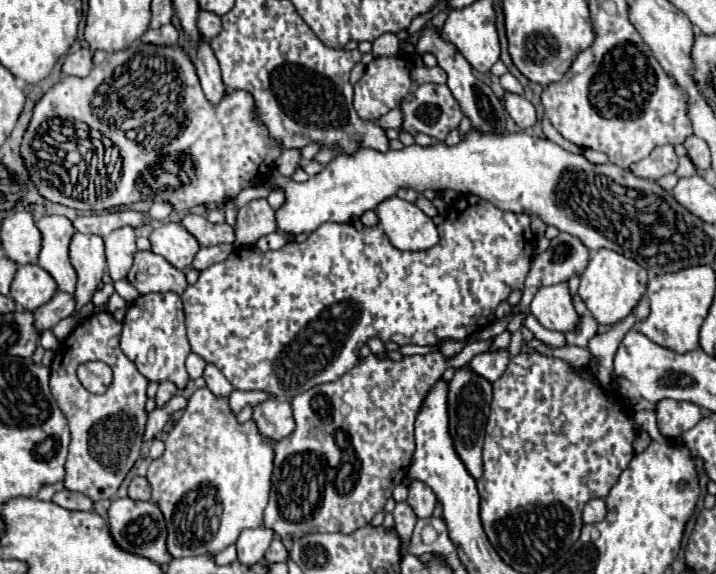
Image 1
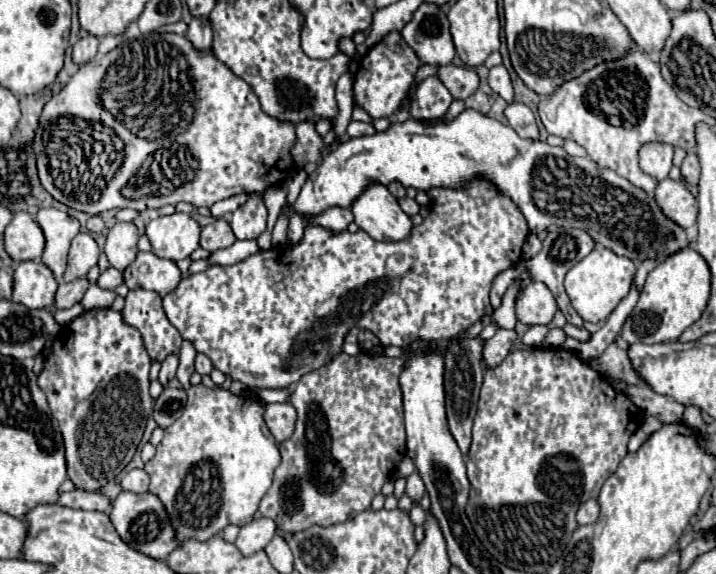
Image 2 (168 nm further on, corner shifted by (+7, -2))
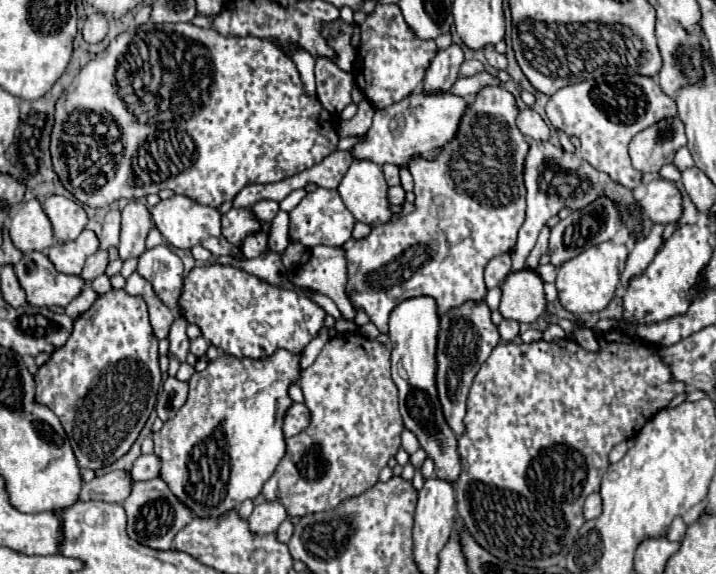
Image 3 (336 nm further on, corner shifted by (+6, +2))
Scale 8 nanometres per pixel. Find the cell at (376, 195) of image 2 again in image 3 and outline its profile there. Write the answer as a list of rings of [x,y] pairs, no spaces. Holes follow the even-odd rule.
[[[353,161],[337,187],[345,207],[353,217],[367,225],[389,223],[393,217],[391,203],[387,199],[387,183],[381,167],[369,161]]]

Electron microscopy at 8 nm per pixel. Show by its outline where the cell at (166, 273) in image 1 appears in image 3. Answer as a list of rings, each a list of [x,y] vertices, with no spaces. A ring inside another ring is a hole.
[[[167,245],[141,253],[137,273],[153,285],[157,297],[167,307],[177,307],[177,295],[181,293],[183,283],[183,263]]]

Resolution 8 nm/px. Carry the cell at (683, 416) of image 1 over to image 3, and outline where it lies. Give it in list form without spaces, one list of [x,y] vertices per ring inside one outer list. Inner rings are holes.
[[[585,327],[577,329],[577,331],[575,331],[575,341],[577,341],[585,351],[599,353],[599,343],[597,343],[597,339],[595,339],[595,335],[593,335],[591,329],[585,329]]]

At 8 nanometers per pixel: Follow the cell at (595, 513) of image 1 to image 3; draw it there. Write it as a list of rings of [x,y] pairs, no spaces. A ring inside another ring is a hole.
[[[593,493],[585,501],[583,515],[585,515],[585,519],[595,519],[599,513],[601,513],[601,495],[599,493]]]

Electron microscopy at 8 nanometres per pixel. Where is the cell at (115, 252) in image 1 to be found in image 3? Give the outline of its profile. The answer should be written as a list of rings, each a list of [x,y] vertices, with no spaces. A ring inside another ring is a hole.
[[[131,201],[123,209],[121,221],[121,243],[119,257],[127,261],[131,257],[139,257],[145,251],[145,237],[151,227],[151,215],[141,201]]]

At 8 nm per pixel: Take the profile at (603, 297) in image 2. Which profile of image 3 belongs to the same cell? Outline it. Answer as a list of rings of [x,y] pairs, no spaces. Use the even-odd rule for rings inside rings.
[[[605,241],[601,245],[585,249],[575,259],[563,263],[561,269],[557,271],[557,281],[555,281],[561,305],[575,315],[603,311],[615,297],[615,289],[619,285],[619,275],[621,269],[625,267],[627,255],[629,251],[625,245],[615,245],[611,241]]]

